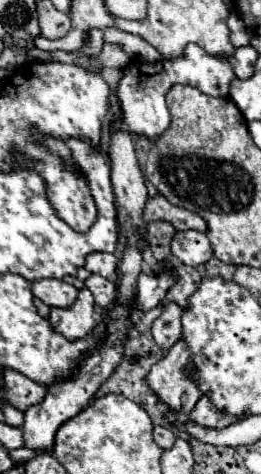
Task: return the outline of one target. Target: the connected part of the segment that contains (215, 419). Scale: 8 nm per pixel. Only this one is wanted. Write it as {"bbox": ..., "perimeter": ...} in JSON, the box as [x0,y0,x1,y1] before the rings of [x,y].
{"bbox":[190,395,242,427],"perimeter":[[[202,395],[202,399],[196,403],[196,407],[190,413],[190,421],[196,421],[206,427],[228,427],[232,423],[238,423],[242,419],[236,419],[236,415],[220,415],[212,403],[208,403],[208,395]]]}

